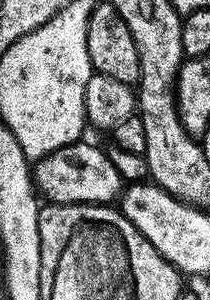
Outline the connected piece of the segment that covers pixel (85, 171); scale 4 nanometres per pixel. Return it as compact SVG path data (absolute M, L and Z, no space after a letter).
M77 141L62 149L54 149L46 157L35 160L31 168L32 182L48 203L111 204L122 194L122 180L111 154L92 143Z

